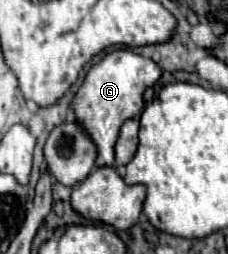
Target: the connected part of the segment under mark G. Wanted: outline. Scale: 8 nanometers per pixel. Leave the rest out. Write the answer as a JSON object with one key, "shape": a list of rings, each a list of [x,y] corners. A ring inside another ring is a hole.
{"shape":[[[117,49],[107,53],[99,63],[95,63],[87,75],[79,91],[69,103],[69,111],[75,121],[83,121],[87,125],[87,133],[95,141],[99,149],[99,157],[95,165],[113,165],[115,163],[115,141],[119,137],[119,129],[125,119],[133,119],[143,111],[143,91],[149,85],[155,85],[161,77],[161,67],[151,59],[143,59],[141,55],[129,49]]]}

